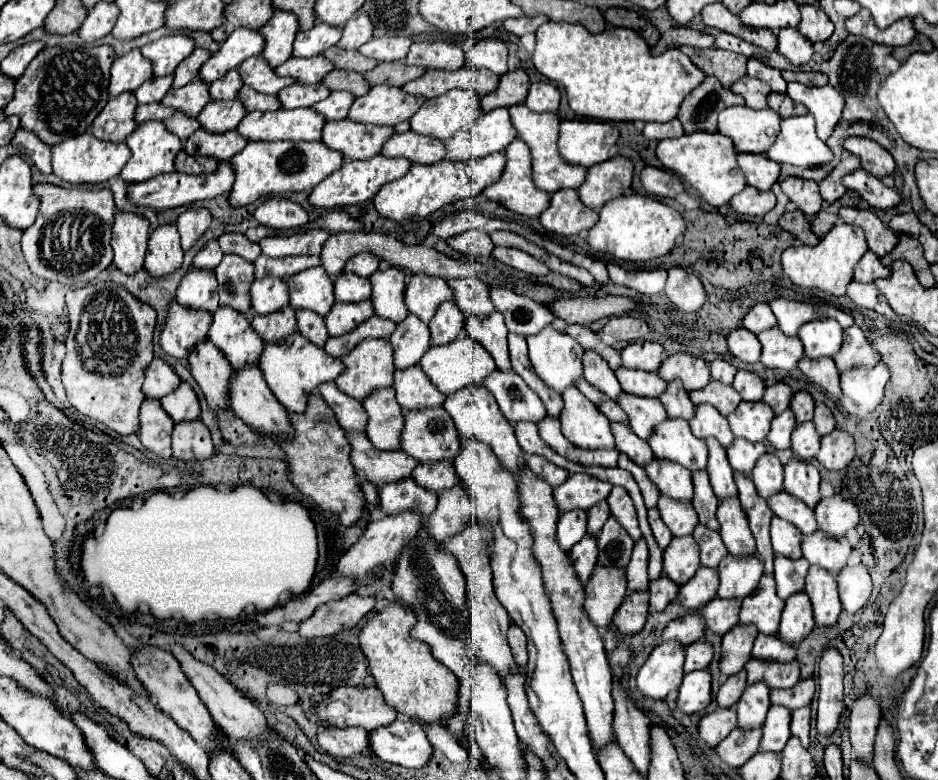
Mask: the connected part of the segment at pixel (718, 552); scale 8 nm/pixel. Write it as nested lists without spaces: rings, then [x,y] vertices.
[[[700,524],[698,528],[694,528],[694,540],[698,540],[698,546],[700,546],[700,560],[702,560],[702,566],[708,566],[708,568],[718,568],[720,560],[728,554],[726,552],[726,546],[720,538],[720,532],[714,532],[710,530],[708,526]]]

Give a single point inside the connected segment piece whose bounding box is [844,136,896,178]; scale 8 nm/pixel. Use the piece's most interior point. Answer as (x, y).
(875, 159)

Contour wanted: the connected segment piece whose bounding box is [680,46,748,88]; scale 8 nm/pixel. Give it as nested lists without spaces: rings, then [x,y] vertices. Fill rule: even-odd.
[[[682,46],[680,48],[698,68],[706,72],[706,76],[716,76],[726,88],[746,76],[746,62],[748,58],[744,54],[720,50],[720,48],[706,48],[698,50],[692,46]]]

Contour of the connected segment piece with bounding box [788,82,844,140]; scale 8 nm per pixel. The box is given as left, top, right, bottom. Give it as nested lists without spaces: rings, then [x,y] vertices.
[[[798,82],[788,84],[788,96],[808,108],[808,112],[816,118],[816,134],[820,140],[828,140],[834,132],[842,108],[844,108],[844,96],[828,86],[804,86]]]

